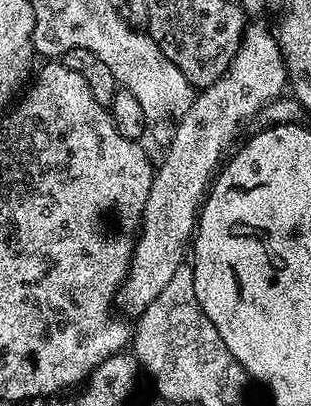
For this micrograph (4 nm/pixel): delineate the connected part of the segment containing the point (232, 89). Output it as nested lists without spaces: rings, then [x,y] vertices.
[[[247,24],[232,63],[216,83],[195,96],[188,111],[178,118],[174,133],[165,146],[166,158],[162,166],[159,164],[154,170],[152,187],[144,203],[142,227],[134,243],[130,271],[116,294],[117,308],[127,318],[141,317],[152,299],[156,299],[156,295],[160,295],[172,280],[176,267],[187,260],[188,246],[196,232],[202,203],[228,150],[239,140],[242,124],[253,117],[255,120],[265,105],[283,96],[287,89],[285,60],[271,26],[269,29],[266,25]]]

